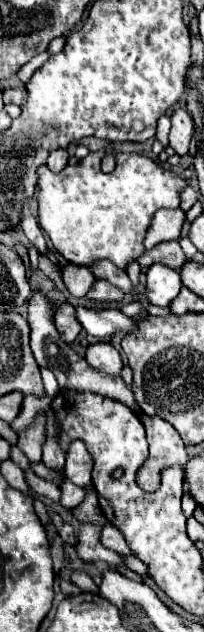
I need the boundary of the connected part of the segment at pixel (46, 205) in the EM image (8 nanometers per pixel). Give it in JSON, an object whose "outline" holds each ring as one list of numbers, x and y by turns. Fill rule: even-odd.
{"outline":[[90,152,78,166,68,166,64,172,54,174,48,166,38,168,38,222,40,228,50,236,52,246,58,254,62,254,68,262,78,266,88,266,94,260,108,258,118,268,126,268,128,262,136,260,144,254,144,236,152,216,158,208,178,208,180,206,180,190,184,188,184,180,174,172,158,166,154,160,138,154,116,154,116,168,110,174,100,170,102,152]]}

